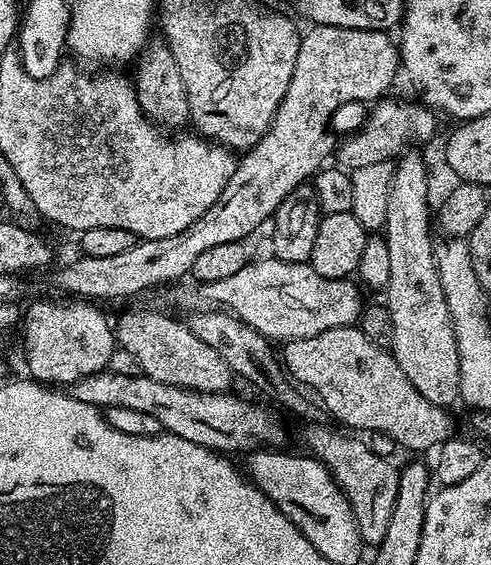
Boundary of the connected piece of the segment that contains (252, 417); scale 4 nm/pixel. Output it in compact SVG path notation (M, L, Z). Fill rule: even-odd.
M107 368L98 374L89 374L71 382L68 394L71 398L89 406L97 406L103 411L108 408L133 408L148 416L156 416L165 433L192 440L192 444L200 444L226 456L245 455L263 448L285 447L282 445L286 442L286 430L282 427L281 420L272 411L265 410L254 402L233 398L233 393L230 392L202 394L198 390L160 384L160 380L152 380L144 373L120 376L120 372L112 372Z

